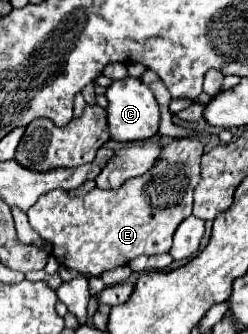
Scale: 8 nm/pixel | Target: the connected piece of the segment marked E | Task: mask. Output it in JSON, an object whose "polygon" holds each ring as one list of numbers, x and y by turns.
{"polygon":[[171,139,163,145,153,169,129,179,117,191,95,187,85,197,69,197,65,191,45,193,29,207,29,225,53,243,53,255,63,267,85,275,101,275,139,255,167,253,173,231,193,211,193,191,201,181,201,157,203,143,199,139]]}

